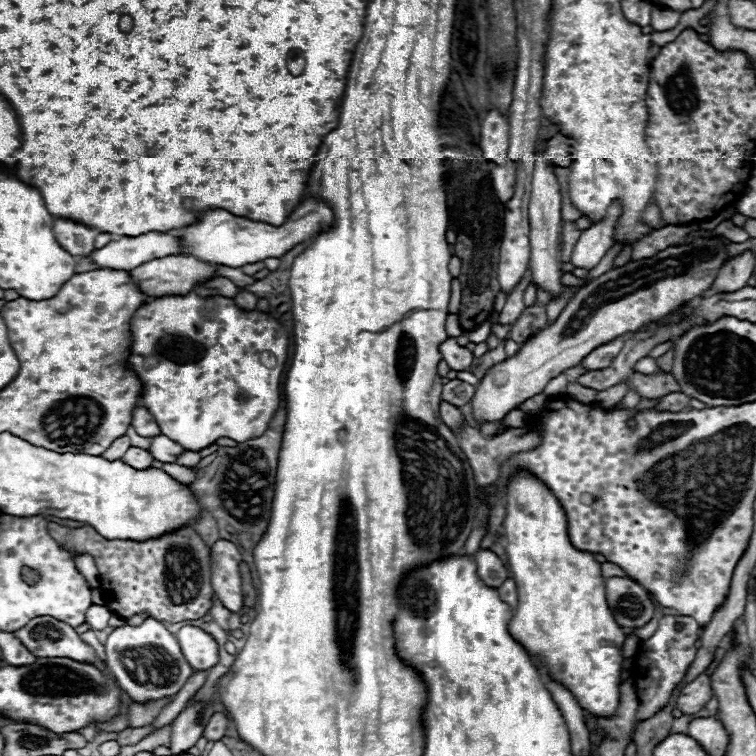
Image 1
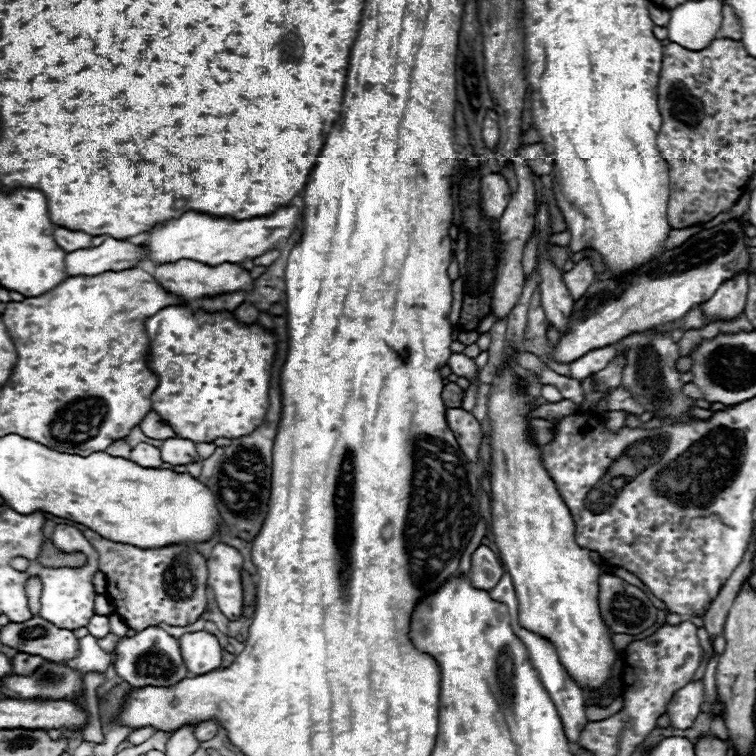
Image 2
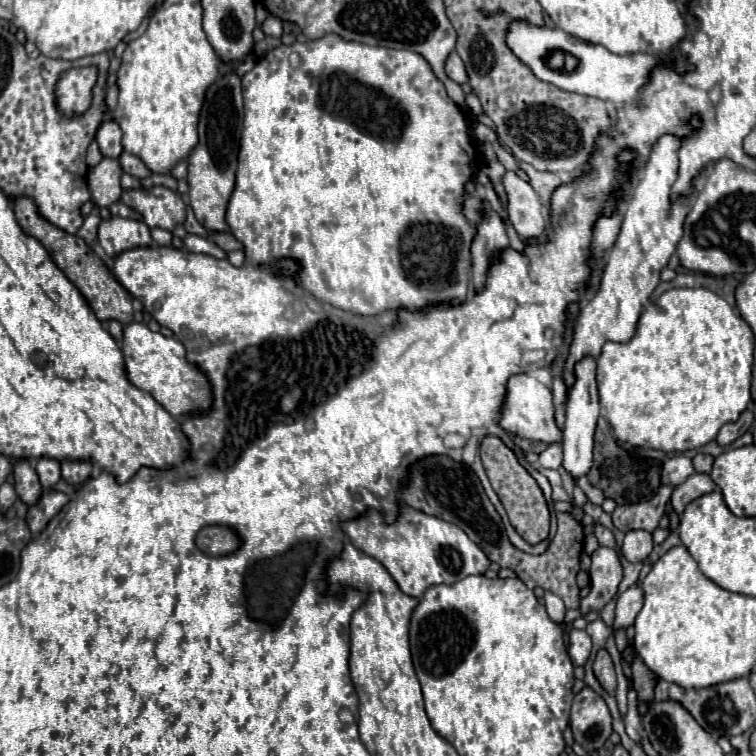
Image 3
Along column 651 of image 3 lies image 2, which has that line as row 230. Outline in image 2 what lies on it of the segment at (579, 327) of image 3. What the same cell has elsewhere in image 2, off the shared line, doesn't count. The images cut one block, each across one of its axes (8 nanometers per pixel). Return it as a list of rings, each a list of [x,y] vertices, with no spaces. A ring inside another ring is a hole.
[[[286,206],[270,216],[258,216],[250,220],[232,220],[232,218],[208,216],[202,212],[186,212],[174,222],[168,222],[148,232],[144,244],[148,244],[154,264],[174,262],[180,258],[196,260],[208,266],[218,266],[224,262],[242,264],[244,260],[262,256],[264,252],[278,248],[280,242],[288,240],[288,236],[296,228],[298,218],[300,218],[300,208],[296,206]]]

